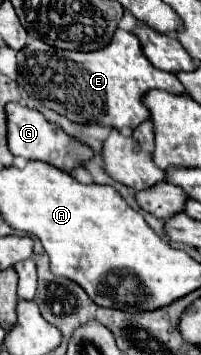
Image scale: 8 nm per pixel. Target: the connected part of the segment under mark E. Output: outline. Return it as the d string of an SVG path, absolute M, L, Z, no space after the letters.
M115 29L113 39L99 51L63 51L39 39L33 39L17 53L17 83L31 99L67 117L75 123L97 123L113 129L135 129L149 119L149 111L141 103L141 95L149 89L163 89L169 93L185 93L183 85L173 73L159 71L143 55L139 39Z

